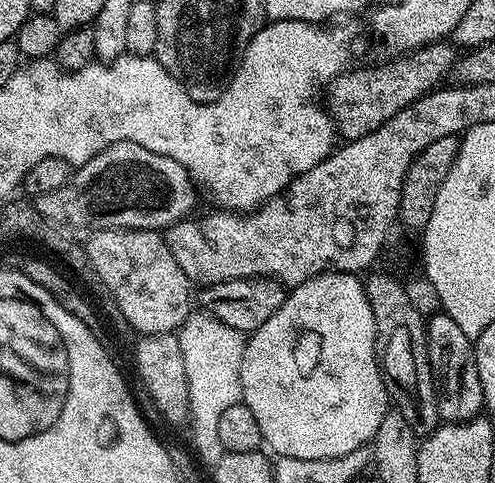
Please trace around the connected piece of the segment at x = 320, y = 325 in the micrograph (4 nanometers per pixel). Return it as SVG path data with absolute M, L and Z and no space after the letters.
M328 270L317 276L311 276L303 284L296 284L286 293L283 303L263 326L246 337L244 358L241 359L241 397L242 403L253 410L253 418L257 418L257 426L261 426L263 444L271 447L272 453L293 458L309 458L310 460L328 460L349 454L353 450L370 445L377 434L377 426L381 426L381 418L389 411L389 384L383 375L381 357L375 351L375 323L373 310L367 297L367 289L362 279L354 272Z

